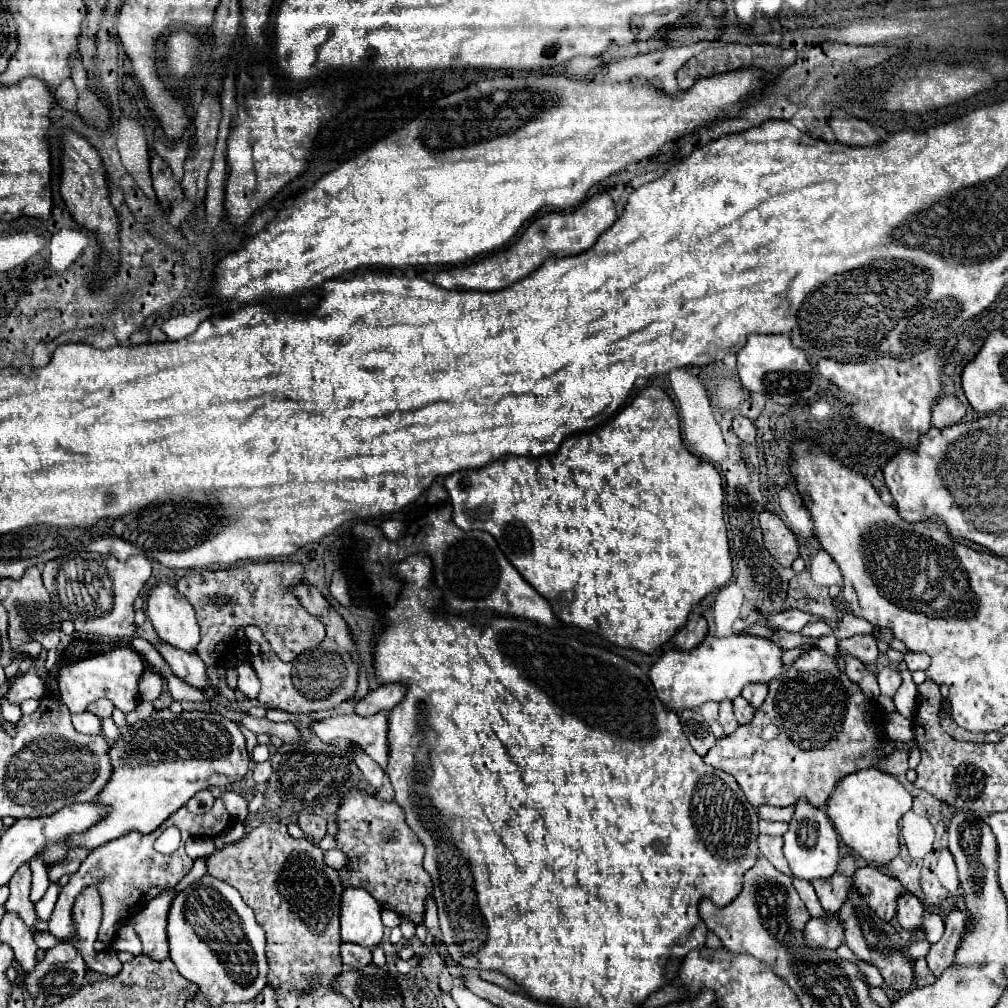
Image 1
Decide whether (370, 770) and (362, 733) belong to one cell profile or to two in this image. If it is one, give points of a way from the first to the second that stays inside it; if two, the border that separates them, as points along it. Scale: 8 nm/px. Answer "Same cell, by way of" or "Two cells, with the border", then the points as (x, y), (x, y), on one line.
Two cells, with the border (350, 741), (353, 741), (356, 745), (359, 745), (373, 760), (375, 760), (377, 764), (379, 764), (379, 766), (381, 766), (382, 769), (385, 770)

